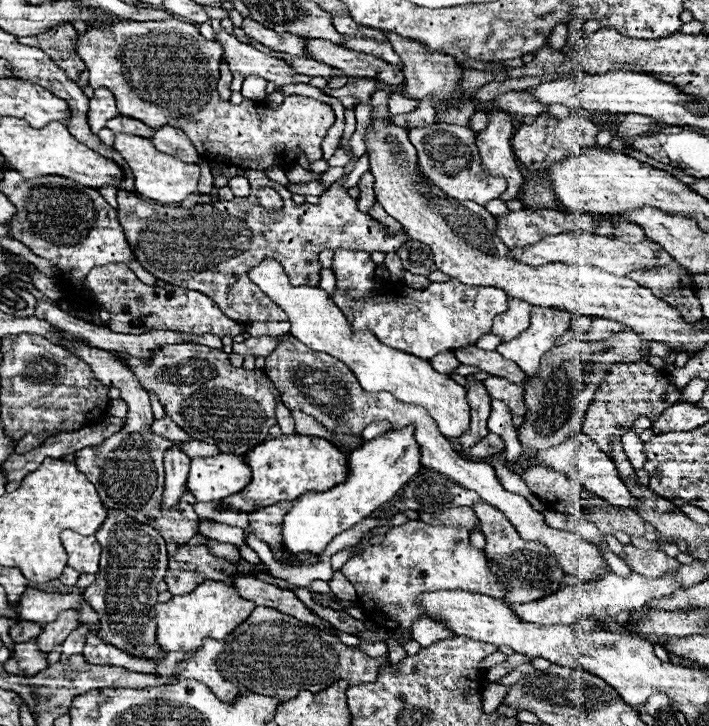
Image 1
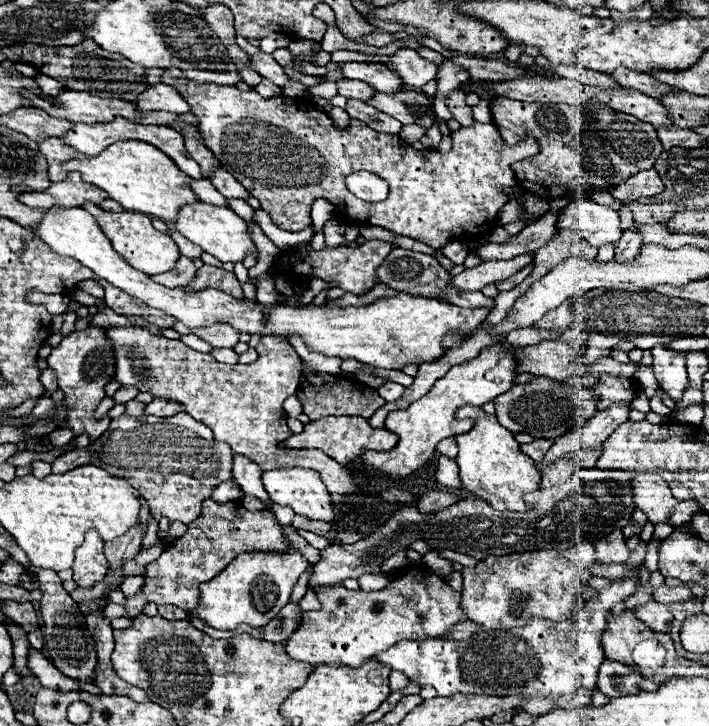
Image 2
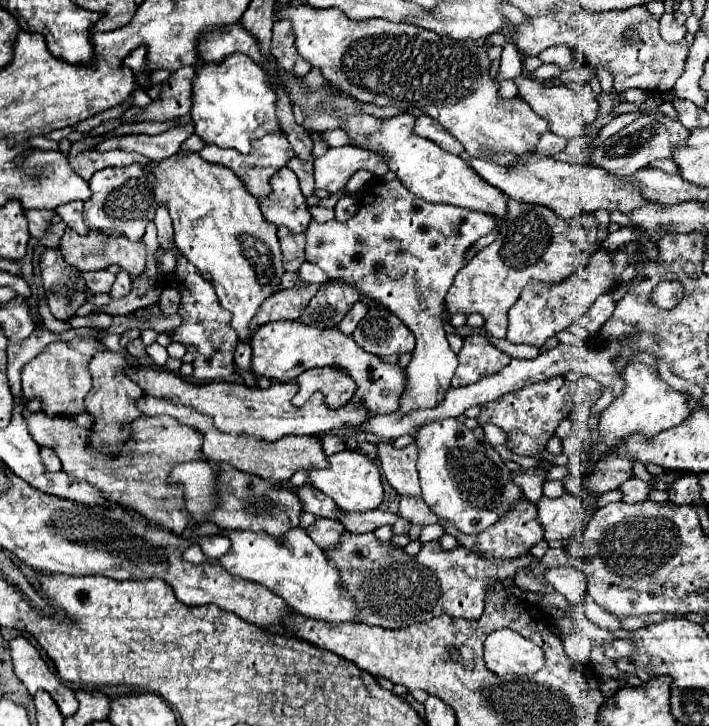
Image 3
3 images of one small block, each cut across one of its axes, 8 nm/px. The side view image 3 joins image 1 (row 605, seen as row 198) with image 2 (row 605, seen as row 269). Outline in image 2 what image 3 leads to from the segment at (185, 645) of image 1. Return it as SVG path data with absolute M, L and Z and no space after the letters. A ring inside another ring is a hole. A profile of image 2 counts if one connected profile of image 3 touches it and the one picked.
M296 550L284 556L276 552L240 554L214 580L208 580L198 586L200 600L190 614L204 620L208 626L216 630L236 630L240 624L250 624L260 628L268 624L280 612L280 608L290 600L294 584L308 566L310 566L308 560Z

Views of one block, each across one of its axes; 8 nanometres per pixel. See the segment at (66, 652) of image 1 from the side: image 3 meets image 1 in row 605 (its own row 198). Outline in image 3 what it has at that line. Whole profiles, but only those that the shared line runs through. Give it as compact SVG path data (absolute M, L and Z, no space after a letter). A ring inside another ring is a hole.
M130 164L122 168L106 168L90 178L90 200L84 202L84 220L92 230L102 230L106 234L124 234L130 240L140 240L144 236L146 224L154 218L158 208L152 188L154 176L142 164Z

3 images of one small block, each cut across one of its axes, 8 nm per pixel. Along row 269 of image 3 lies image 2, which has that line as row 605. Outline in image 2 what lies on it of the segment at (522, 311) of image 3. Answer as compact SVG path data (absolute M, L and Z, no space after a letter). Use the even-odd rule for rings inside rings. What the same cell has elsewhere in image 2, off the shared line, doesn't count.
M626 578L626 580L614 580L608 588L604 588L600 594L596 594L592 600L584 602L578 612L570 618L570 620L564 620L564 622L556 622L556 624L550 624L550 622L544 622L544 620L532 620L532 624L524 626L524 628L508 628L508 630L488 630L488 632L480 632L480 636L472 636L472 640L444 640L444 638L428 638L428 640L400 640L400 644L394 644L392 648L384 650L378 654L378 662L388 666L390 670L398 670L398 672L404 672L412 682L420 684L420 686L434 686L438 690L438 696L454 696L456 692L462 692L462 694L484 694L484 696L512 696L512 694L548 694L548 696L554 696L558 698L558 704L562 708L570 708L572 706L572 700L576 698L576 706L588 706L590 704L590 696L592 696L592 690L596 688L596 676L598 676L598 668L600 664L604 662L604 650L602 650L602 644L600 644L600 636L606 628L606 616L608 616L608 610L616 604L616 602L622 602L626 600L628 596L634 594L636 586L640 582L634 580L634 578Z

